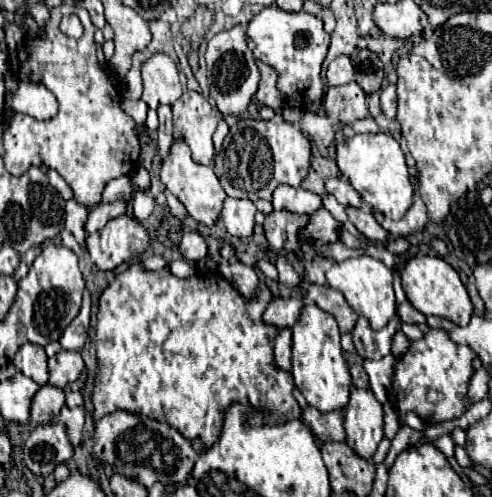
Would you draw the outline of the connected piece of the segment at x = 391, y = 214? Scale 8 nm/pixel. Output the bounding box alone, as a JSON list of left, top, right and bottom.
[337,135,413,219]

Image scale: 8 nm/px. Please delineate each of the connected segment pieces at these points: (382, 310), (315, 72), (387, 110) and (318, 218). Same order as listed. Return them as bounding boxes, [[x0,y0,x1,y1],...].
[[327,255,395,329],[247,5,329,107],[381,85,397,119],[301,209,343,243]]

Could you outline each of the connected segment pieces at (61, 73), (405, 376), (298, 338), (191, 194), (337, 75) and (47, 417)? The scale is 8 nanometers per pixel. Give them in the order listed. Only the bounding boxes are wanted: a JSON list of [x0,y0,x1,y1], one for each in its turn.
[[3,7,141,209],[391,329,473,425],[293,305,351,411],[161,141,227,225],[327,55,355,85],[31,383,65,423]]

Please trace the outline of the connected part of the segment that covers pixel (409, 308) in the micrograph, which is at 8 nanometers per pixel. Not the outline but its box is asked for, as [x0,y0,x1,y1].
[397,301,425,323]

